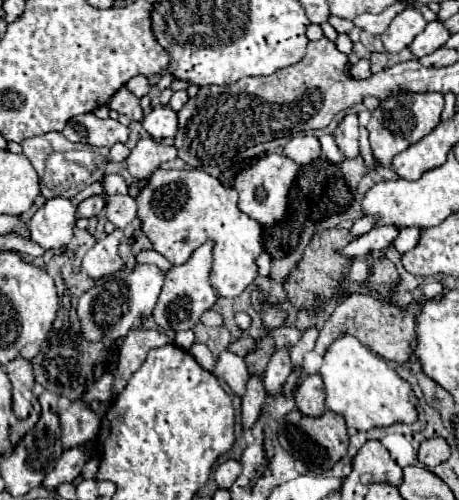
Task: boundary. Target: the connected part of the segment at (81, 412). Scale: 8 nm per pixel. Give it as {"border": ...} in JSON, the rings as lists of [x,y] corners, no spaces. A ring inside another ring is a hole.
{"border":[[[82,399],[72,401],[68,405],[68,409],[60,413],[60,421],[62,421],[64,449],[70,449],[74,445],[82,445],[84,441],[98,437],[100,419],[90,409],[90,405],[84,403]]]}

